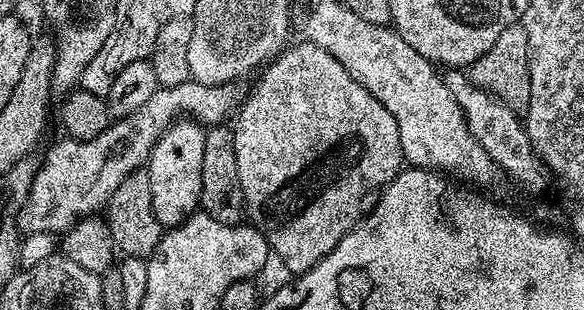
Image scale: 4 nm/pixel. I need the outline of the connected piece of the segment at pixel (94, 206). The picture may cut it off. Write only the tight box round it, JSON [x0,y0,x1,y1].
[18,79,245,234]

